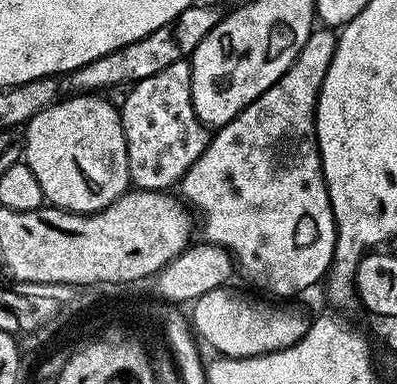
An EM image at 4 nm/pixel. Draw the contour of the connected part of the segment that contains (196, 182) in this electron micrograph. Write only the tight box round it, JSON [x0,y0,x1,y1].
[178,28,337,299]

